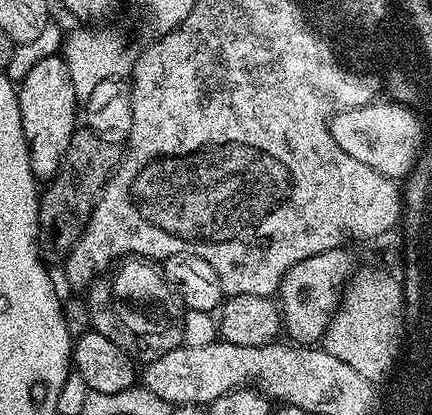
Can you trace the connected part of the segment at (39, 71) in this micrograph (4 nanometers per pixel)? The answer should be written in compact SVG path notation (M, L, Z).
M59 54L45 56L45 60L37 60L37 64L33 64L33 68L29 68L29 72L24 76L18 91L21 128L25 132L29 148L29 164L36 179L50 180L58 172L65 156L65 148L69 148L69 140L77 129L77 99L73 92L73 80L69 80L67 61Z

